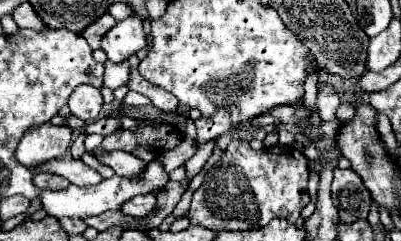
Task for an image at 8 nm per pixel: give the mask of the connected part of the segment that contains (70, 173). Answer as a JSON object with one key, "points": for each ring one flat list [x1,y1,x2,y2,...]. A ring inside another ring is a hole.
{"points":[[62,158,62,160,52,160,52,162,44,162,44,166,36,166,32,168,34,174,38,172,48,172,48,174,58,174,58,176,64,176,66,180,70,180,70,184,76,184,76,186,94,186,94,184,100,184,102,182,102,176,96,174,96,170,88,168,82,160,68,160,68,158]]}

